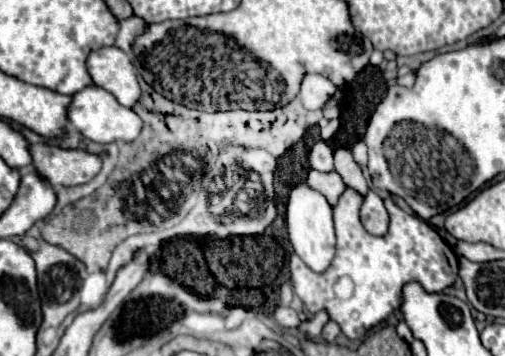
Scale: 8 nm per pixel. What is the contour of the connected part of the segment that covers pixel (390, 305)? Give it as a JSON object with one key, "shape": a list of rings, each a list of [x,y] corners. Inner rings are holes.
{"shape":[[[345,187],[337,205],[333,207],[333,221],[337,233],[337,253],[325,273],[313,273],[295,253],[289,257],[289,271],[295,295],[305,303],[309,313],[325,309],[349,339],[363,337],[367,329],[385,321],[401,303],[401,287],[409,281],[419,281],[427,291],[443,291],[457,279],[457,255],[439,237],[439,233],[419,219],[399,209],[389,197],[385,207],[391,223],[383,237],[365,231],[359,219],[363,195]]]}

